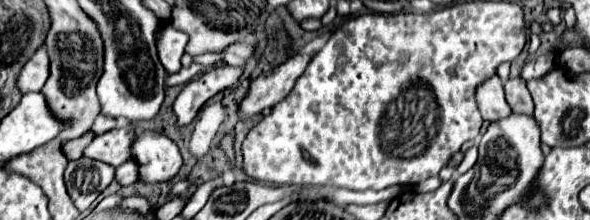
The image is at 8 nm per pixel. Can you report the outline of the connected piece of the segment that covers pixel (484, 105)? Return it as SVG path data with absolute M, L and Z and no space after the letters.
M497 75L485 79L477 87L477 107L485 121L497 121L511 113L511 107L505 101L501 79Z

